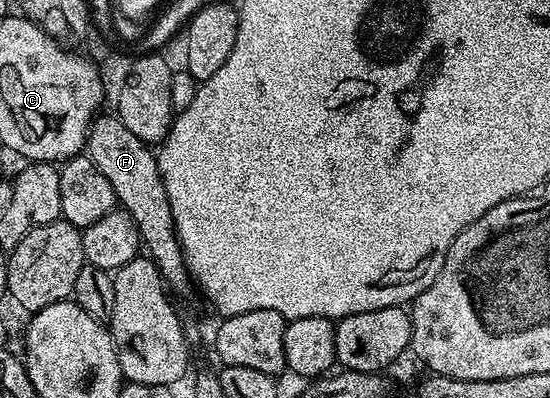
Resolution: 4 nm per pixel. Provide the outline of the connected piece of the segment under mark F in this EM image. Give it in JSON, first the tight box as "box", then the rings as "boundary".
{"box":[87,114,191,293],"boundary":[[[101,114],[89,126],[87,155],[99,166],[103,178],[111,182],[117,195],[117,204],[135,222],[137,233],[150,260],[155,262],[162,280],[174,293],[191,288],[191,277],[185,268],[185,255],[181,253],[181,243],[173,225],[171,206],[167,202],[167,190],[159,174],[159,166],[154,149],[144,144],[115,114]]]}

